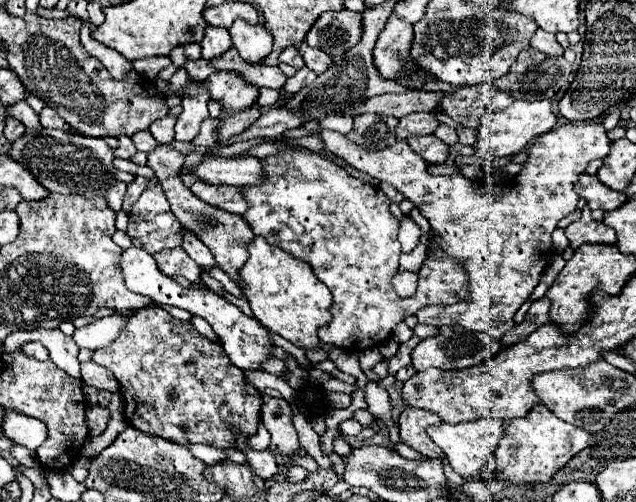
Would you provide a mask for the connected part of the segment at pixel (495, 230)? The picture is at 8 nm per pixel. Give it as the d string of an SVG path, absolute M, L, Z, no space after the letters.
M566 123L558 129L552 129L552 133L544 133L544 137L536 137L536 141L528 149L526 167L512 181L496 189L486 189L476 181L466 179L462 173L446 177L428 173L428 163L418 153L414 153L406 141L398 141L396 145L386 147L382 151L364 151L358 145L352 145L352 141L348 141L344 135L334 131L322 131L322 139L328 151L336 153L346 163L368 173L370 177L394 185L404 197L408 197L422 211L422 215L428 217L430 227L438 233L438 241L442 243L444 251L460 259L460 265L466 265L464 269L470 275L470 299L446 307L423 307L422 311L416 313L418 323L434 327L440 327L444 323L458 323L470 331L488 333L494 339L502 339L502 335L512 329L516 311L538 285L540 275L546 269L546 263L552 253L552 231L556 229L558 221L570 211L574 211L578 205L580 197L572 189L576 177L586 169L592 159L604 159L610 149L608 135L600 123Z

